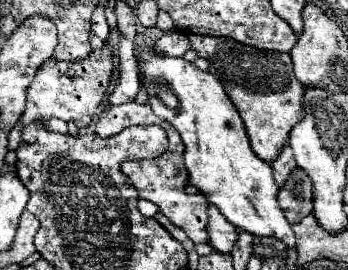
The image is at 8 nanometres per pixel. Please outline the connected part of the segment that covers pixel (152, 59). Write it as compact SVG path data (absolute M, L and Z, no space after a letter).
M140 44L138 50L138 72L142 80L142 88L148 92L148 104L152 106L154 114L170 122L182 136L182 142L186 146L184 152L184 164L190 176L190 184L194 184L202 194L210 198L212 204L218 206L218 210L224 214L228 222L232 222L236 228L252 232L254 236L276 236L286 242L288 248L294 248L294 232L290 224L286 222L286 216L282 214L282 208L276 202L278 186L274 184L272 178L272 168L268 162L260 160L250 142L248 134L244 130L244 122L234 108L232 100L226 96L224 86L216 82L216 78L206 72L196 68L192 62L184 58L174 58L156 52L152 44Z

